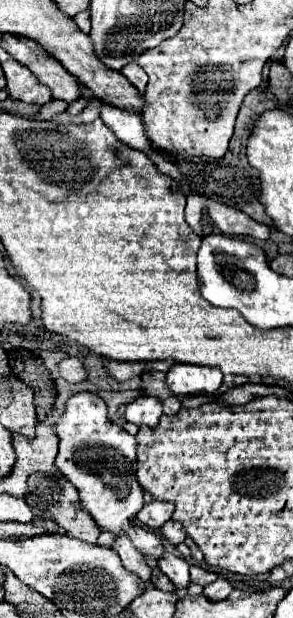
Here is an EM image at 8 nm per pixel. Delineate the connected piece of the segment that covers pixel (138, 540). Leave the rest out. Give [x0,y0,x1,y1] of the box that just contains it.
[54,392,164,558]

